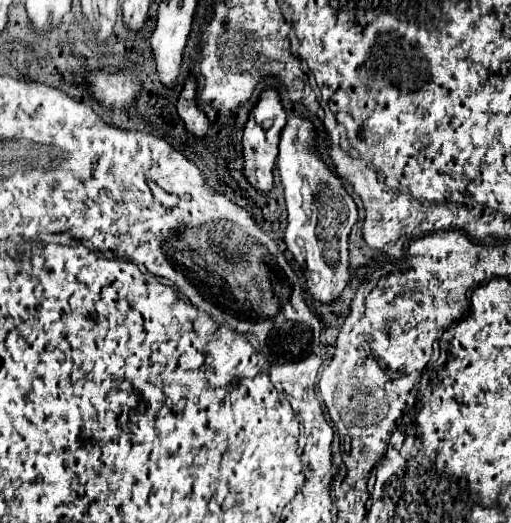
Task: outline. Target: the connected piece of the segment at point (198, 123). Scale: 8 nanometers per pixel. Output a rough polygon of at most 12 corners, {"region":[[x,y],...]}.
{"region":[[193,77],[185,81],[177,113],[187,133],[203,139],[209,121],[197,107],[197,83]]}

